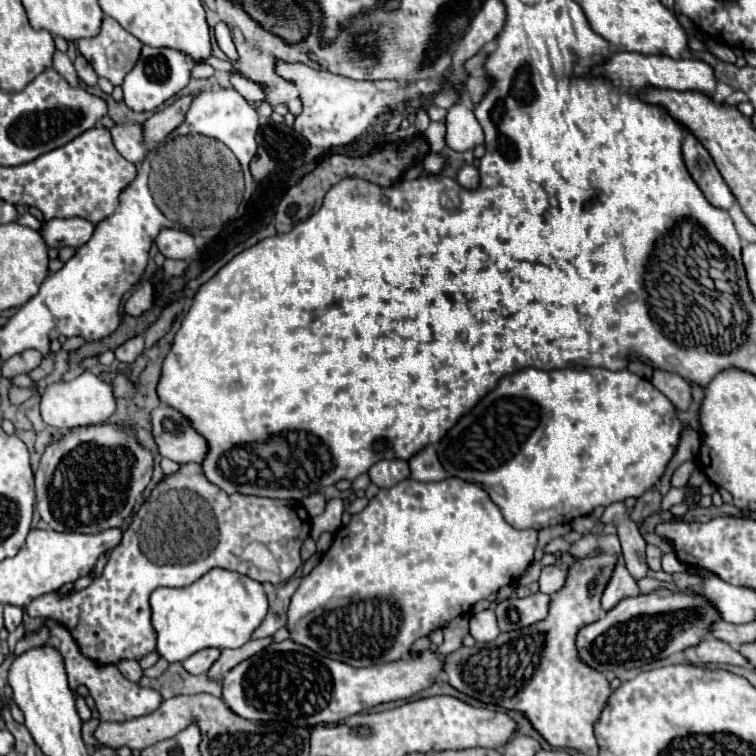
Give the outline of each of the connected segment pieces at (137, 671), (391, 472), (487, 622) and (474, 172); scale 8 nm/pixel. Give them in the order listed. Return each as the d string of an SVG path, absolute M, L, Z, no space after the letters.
M118 661L118 671L126 677L126 679L130 679L130 681L138 681L140 677L142 677L142 667L138 665L138 661Z
M400 459L378 461L376 465L370 467L368 477L378 487L392 487L410 477L410 467L408 461L400 461Z
M492 609L474 613L470 617L470 635L476 641L494 641L498 637L498 625L496 625L496 615Z
M464 165L464 167L460 167L460 171L458 171L458 177L456 177L456 181L462 185L462 187L466 187L466 189L474 189L476 185L478 185L478 169L474 167L474 165Z

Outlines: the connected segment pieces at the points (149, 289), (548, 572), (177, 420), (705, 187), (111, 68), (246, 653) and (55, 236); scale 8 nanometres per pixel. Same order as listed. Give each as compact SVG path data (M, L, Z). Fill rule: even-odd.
M142 281L140 287L132 293L132 297L126 301L124 311L126 313L144 313L152 307L152 299L154 299L154 287L148 281Z
M546 565L542 567L540 573L540 591L542 593L558 593L558 589L562 589L562 585L566 583L568 577L568 569L566 567L556 567L556 565Z
M160 405L152 411L152 427L162 457L172 459L180 465L202 465L208 449L206 439L190 425L182 413L170 405Z
M692 133L686 135L686 139L682 143L682 155L684 155L684 163L688 167L688 173L698 183L704 197L714 207L730 209L734 203L734 195L728 189L728 185L724 183L720 171L716 169L710 153L702 147L702 143Z
M104 17L100 33L92 39L80 39L78 51L94 67L98 77L108 79L112 85L122 85L126 73L138 63L142 43L118 21Z
M272 637L252 639L252 641L248 641L246 645L242 645L242 647L238 647L238 649L224 649L222 655L220 655L220 659L210 667L208 675L210 675L214 681L218 681L226 671L230 671L232 667L236 667L240 661L256 655L258 651L262 651L264 647L268 647L272 641L274 641Z
M74 217L74 219L50 219L46 223L46 227L40 231L44 241L48 243L48 247L82 247L86 241L90 241L90 237L94 235L96 225Z

